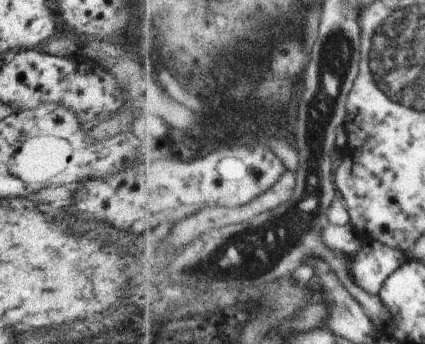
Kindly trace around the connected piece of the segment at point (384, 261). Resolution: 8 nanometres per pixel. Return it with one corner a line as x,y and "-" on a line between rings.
366,237
357,256
352,259
351,273
364,291
378,296
386,280
408,261
408,253

